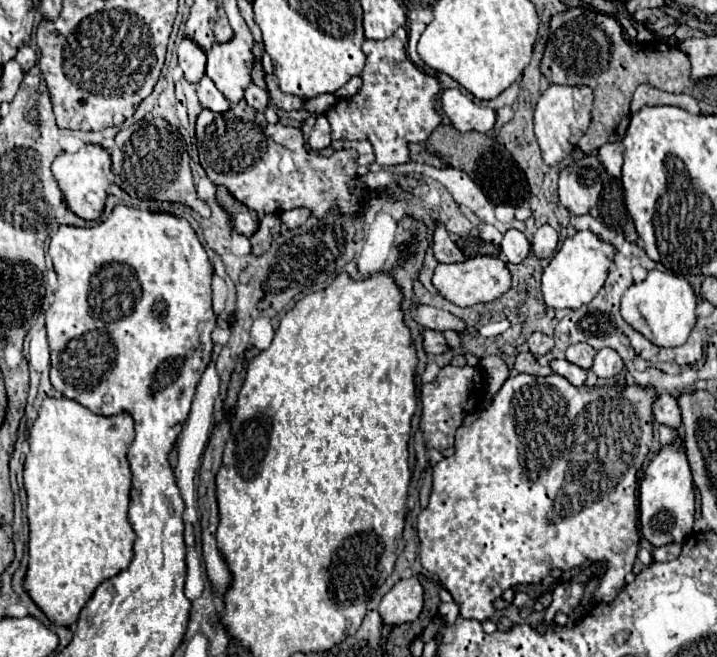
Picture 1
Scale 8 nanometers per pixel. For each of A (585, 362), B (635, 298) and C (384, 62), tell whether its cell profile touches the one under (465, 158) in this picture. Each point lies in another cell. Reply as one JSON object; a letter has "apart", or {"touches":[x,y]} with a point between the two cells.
{"A":"apart","B":"apart","C":{"touches":[432,132]}}

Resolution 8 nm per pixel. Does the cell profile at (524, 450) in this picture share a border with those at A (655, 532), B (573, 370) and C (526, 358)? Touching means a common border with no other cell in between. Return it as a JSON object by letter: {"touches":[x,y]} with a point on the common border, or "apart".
{"A":{"touches":[637,509]},"B":{"touches":[568,380]},"C":{"touches":[532,374]}}

